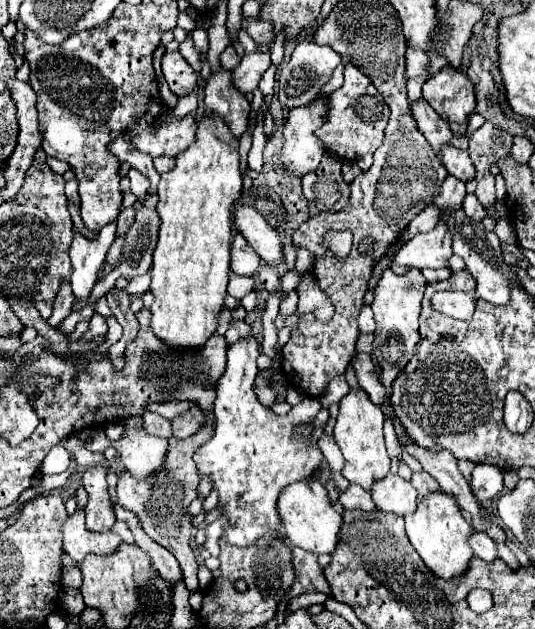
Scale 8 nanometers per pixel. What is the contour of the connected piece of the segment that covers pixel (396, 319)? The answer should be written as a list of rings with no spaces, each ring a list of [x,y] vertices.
[[[386,270],[376,286],[376,296],[372,302],[376,330],[374,330],[374,360],[380,366],[380,382],[386,388],[386,398],[390,400],[392,384],[398,378],[398,374],[404,370],[404,366],[414,356],[414,346],[420,340],[418,334],[418,316],[420,316],[420,302],[424,296],[426,280],[422,272],[412,270],[412,274],[394,274],[392,270]]]

